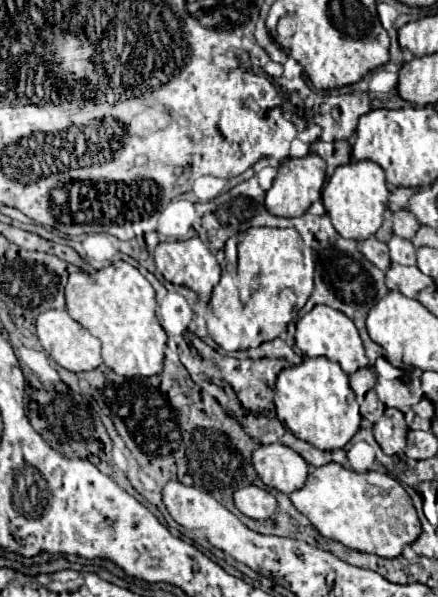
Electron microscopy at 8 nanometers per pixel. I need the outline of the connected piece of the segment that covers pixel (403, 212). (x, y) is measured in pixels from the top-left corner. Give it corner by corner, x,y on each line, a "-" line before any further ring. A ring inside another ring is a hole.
400,209
394,213
394,235
412,239
418,229
420,229
420,223
414,219
414,215
408,209

